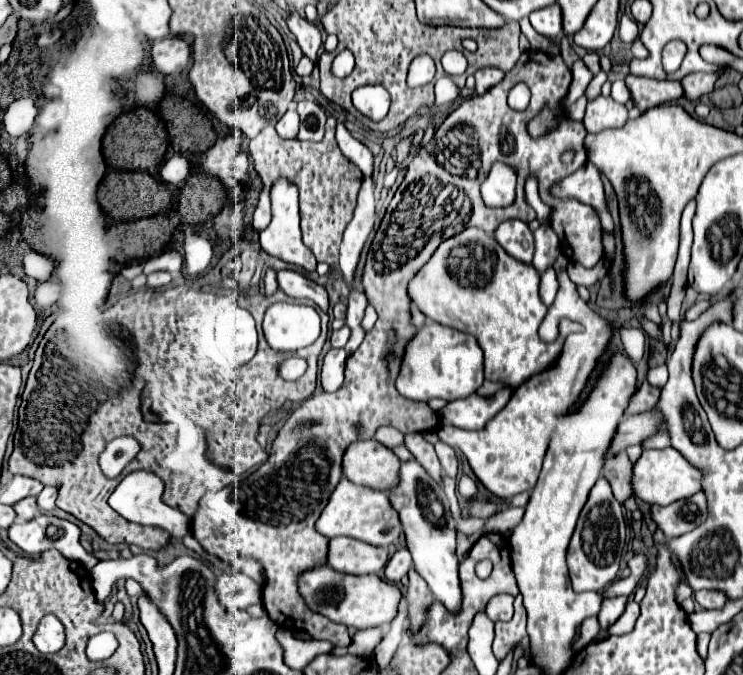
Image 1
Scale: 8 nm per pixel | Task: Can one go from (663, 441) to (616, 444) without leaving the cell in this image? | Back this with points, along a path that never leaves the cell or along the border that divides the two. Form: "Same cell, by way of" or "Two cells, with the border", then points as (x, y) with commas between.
Two cells, with the border (641, 446), (644, 443), (645, 439), (650, 438), (650, 436), (654, 434), (654, 432), (656, 432), (658, 421)

